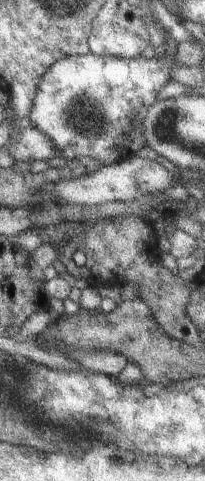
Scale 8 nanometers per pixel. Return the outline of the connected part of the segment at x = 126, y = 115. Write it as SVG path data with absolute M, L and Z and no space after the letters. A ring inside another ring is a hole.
M92 53L87 55L72 55L61 58L57 60L57 63L54 63L52 67L49 68L48 72L45 72L45 75L41 78L39 82L35 99L32 103L32 108L30 114L28 115L31 120L31 126L35 129L43 132L46 136L49 136L53 140L54 146L59 150L59 156L64 158L87 158L96 159L100 161L104 166L105 165L114 165L115 163L124 161L127 158L137 156L136 152L141 150L146 145L144 144L144 135L143 133L143 124L146 113L149 111L149 108L154 104L155 97L158 92L170 81L169 73L171 69L177 67L176 60L171 59L145 59L144 57L135 58L135 59L119 59L112 57L101 57L93 55Z

